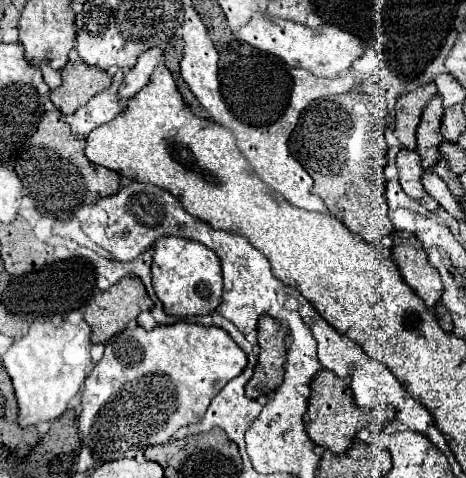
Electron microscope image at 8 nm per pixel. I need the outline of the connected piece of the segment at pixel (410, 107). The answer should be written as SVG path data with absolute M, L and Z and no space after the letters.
M434 82L422 84L416 90L402 92L396 100L396 118L394 118L394 136L404 144L404 148L416 148L416 128L422 116L422 108L436 94Z

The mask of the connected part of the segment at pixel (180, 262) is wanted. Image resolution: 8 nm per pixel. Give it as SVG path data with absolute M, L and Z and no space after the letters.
M168 236L168 238L160 238L154 244L152 258L154 258L152 260L152 284L154 284L156 296L164 304L164 312L186 318L186 316L204 316L218 308L218 304L222 302L222 262L210 248L206 248L200 242L180 238L180 236Z

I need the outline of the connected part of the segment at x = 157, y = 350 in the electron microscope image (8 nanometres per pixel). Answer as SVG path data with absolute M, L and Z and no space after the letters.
M190 322L154 326L152 330L144 330L142 326L134 326L132 330L126 328L106 342L102 360L86 378L82 412L78 416L82 440L90 448L94 460L102 462L134 458L136 452L146 446L164 444L180 426L202 420L212 396L216 396L228 380L238 376L246 362L246 354L222 328L204 328Z

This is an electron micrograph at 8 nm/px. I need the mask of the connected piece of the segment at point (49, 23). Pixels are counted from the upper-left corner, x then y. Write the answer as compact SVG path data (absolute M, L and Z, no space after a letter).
M20 20L18 42L26 48L26 60L34 66L50 62L54 70L62 70L68 62L68 52L76 44L74 20Z

